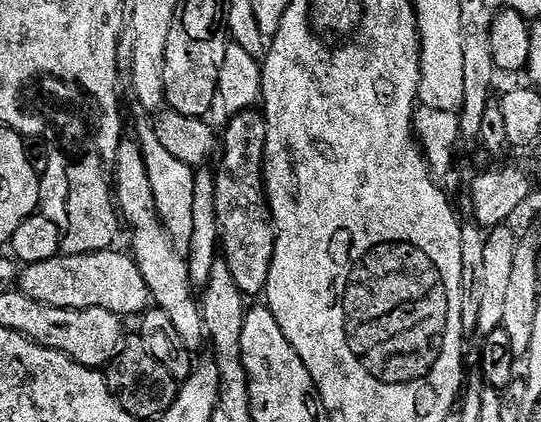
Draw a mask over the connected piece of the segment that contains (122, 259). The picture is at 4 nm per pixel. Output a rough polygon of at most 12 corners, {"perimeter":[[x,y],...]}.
{"perimeter":[[126,251],[58,255],[18,291],[58,308],[138,317],[152,303]]}

